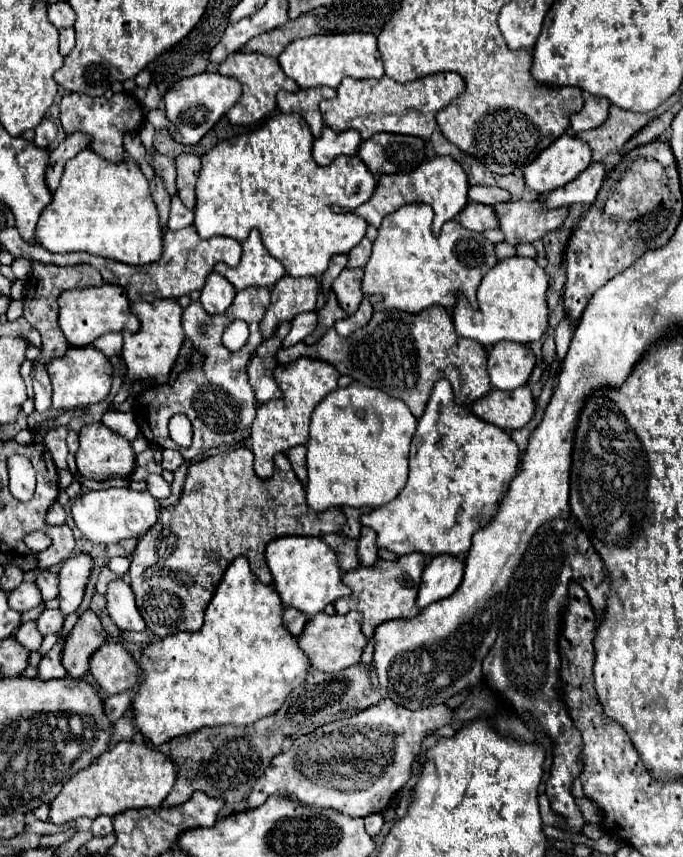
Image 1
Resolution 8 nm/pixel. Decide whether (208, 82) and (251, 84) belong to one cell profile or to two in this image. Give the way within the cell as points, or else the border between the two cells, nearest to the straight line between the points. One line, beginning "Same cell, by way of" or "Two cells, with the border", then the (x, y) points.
Two cells, with the border (218, 72), (226, 77), (233, 77), (240, 83), (242, 88), (240, 99), (225, 116)

